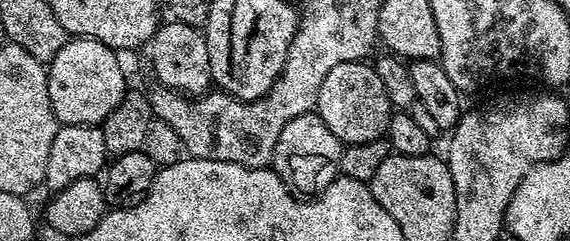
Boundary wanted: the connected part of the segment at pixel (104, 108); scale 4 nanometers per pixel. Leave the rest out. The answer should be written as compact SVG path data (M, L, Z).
M71 36L64 43L64 47L60 47L60 51L56 51L56 55L48 63L46 78L48 79L48 99L52 103L52 111L59 123L101 126L106 117L112 115L112 111L116 111L120 99L124 99L124 95L128 91L126 73L122 70L118 57L119 54L115 50L109 49L96 39L87 37Z

